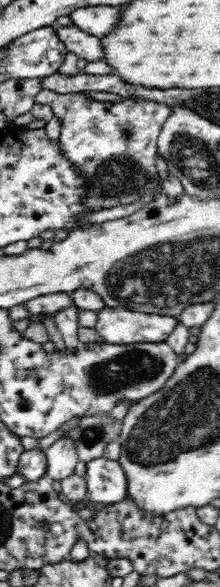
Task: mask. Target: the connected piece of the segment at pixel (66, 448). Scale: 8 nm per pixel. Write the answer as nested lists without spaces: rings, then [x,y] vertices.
[[[69,440],[54,442],[47,450],[43,450],[45,460],[45,477],[49,482],[62,482],[75,474],[79,462],[74,444]]]

